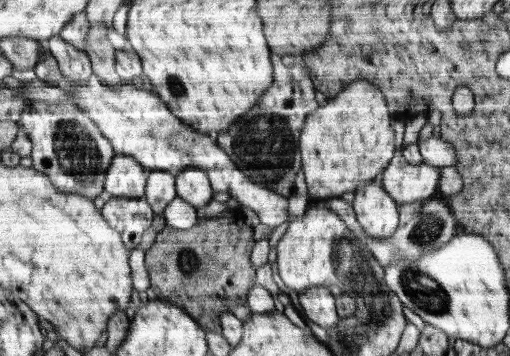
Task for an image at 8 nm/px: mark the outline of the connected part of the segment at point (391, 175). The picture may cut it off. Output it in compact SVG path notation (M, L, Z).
M399 148L399 153L393 157L390 164L385 168L382 185L395 201L400 204L408 204L417 200L425 201L431 197L439 189L439 178L441 178L441 175L439 175L438 167L425 162L421 165L409 165L405 158L401 156L401 148Z

